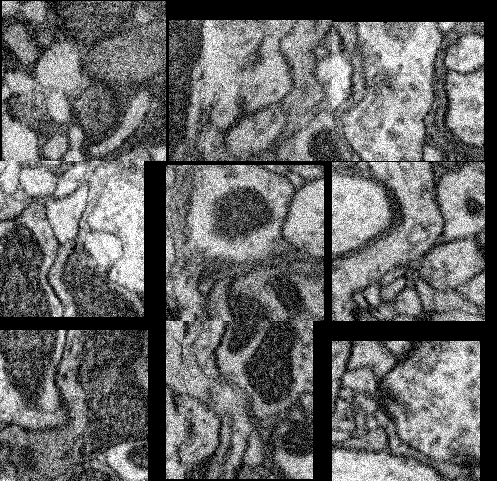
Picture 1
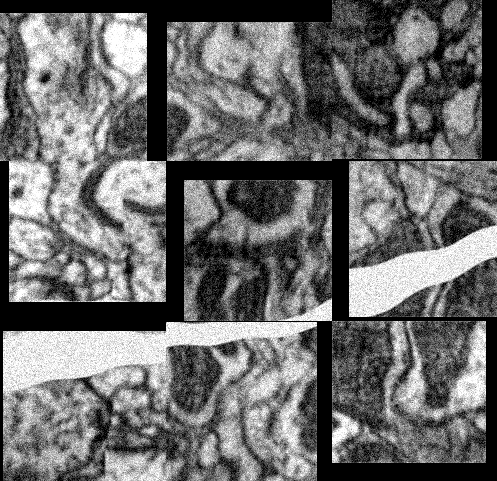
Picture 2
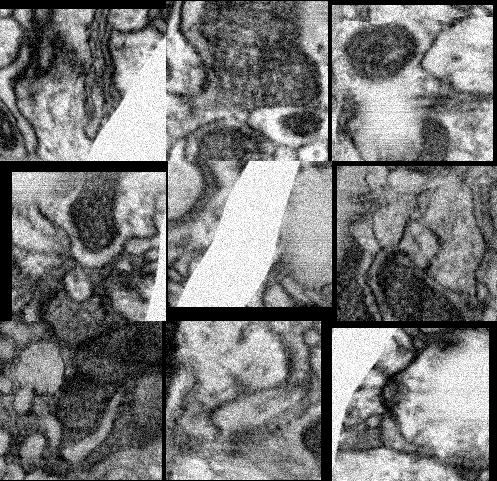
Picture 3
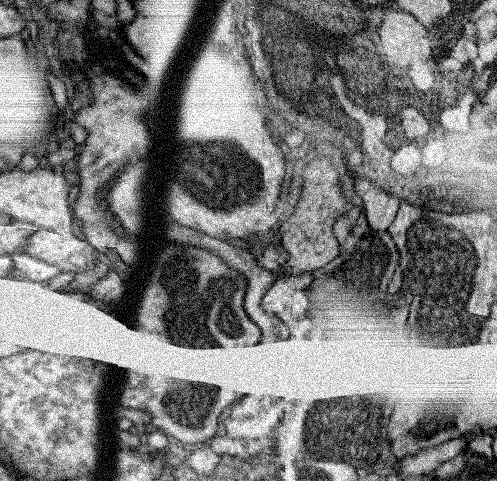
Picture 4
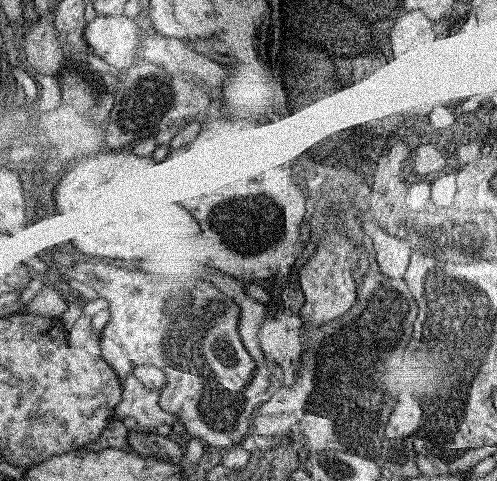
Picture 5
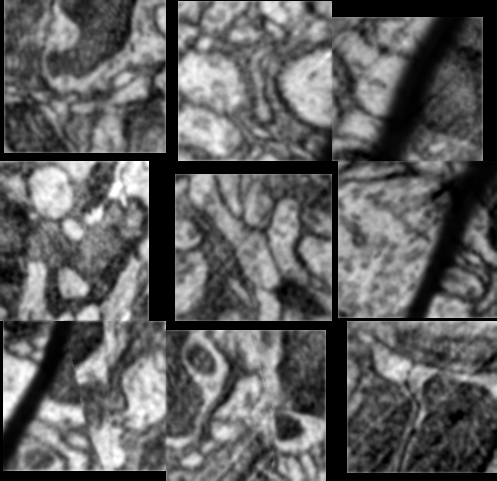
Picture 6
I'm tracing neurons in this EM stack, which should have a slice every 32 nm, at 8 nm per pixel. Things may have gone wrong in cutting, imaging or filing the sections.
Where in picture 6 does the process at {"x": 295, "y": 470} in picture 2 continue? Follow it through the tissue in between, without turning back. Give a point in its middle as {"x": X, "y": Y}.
{"x": 289, "y": 466}

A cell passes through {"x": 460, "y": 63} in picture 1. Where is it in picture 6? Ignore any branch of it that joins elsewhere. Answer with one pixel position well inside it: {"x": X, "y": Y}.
{"x": 182, "y": 235}

